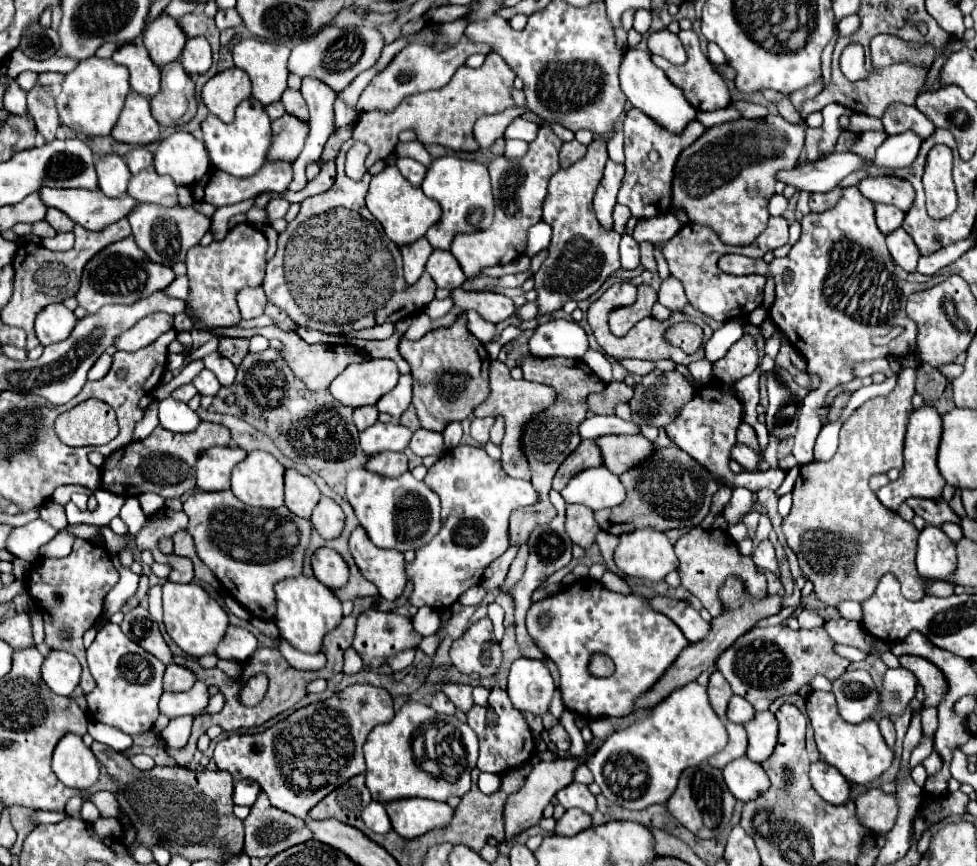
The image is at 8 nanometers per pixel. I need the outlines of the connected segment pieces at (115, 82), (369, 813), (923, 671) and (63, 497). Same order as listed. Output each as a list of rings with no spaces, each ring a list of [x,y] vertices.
[[[92,56],[78,62],[78,66],[64,76],[60,84],[60,94],[56,96],[56,108],[62,124],[70,126],[72,130],[86,136],[106,136],[110,134],[116,118],[120,116],[128,92],[128,68],[116,64],[112,58],[104,60]]]
[[[372,800],[372,802],[364,808],[364,812],[362,812],[362,820],[364,820],[366,828],[370,828],[372,832],[386,834],[386,832],[392,830],[390,818],[388,818],[388,814],[386,814],[386,810],[384,810],[384,804],[380,804],[380,802],[374,802],[374,800]]]
[[[900,656],[900,666],[912,670],[918,678],[918,682],[924,688],[924,706],[938,706],[942,696],[944,696],[944,676],[924,658],[916,656]]]
[[[60,486],[52,496],[50,496],[50,500],[52,502],[56,502],[56,504],[68,504],[70,502],[70,496],[74,494],[74,492],[84,492],[84,494],[92,494],[88,488],[82,488],[82,486]]]

